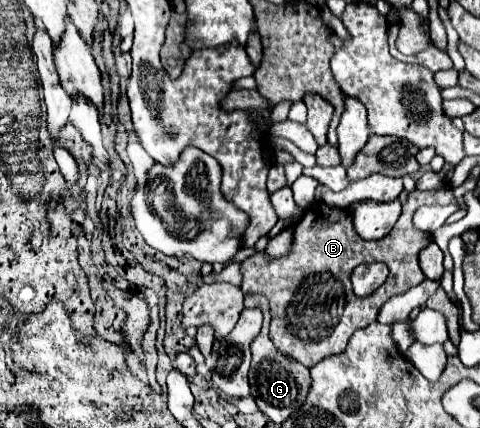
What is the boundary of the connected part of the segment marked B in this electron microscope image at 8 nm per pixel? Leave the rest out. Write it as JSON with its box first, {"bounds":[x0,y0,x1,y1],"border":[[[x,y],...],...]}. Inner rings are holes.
{"bounds":[241,190,455,368],"border":[[[451,190],[411,192],[393,230],[377,242],[369,242],[357,236],[347,210],[331,208],[323,202],[311,204],[303,218],[295,224],[293,252],[289,252],[289,256],[283,256],[281,260],[269,260],[261,250],[241,262],[243,294],[263,294],[269,300],[269,338],[273,340],[273,346],[307,368],[313,368],[319,360],[331,354],[341,354],[349,336],[355,330],[375,322],[377,312],[391,296],[407,292],[425,278],[419,268],[419,252],[429,246],[431,238],[411,224],[415,210],[421,204],[431,206],[453,202],[455,198]],[[375,260],[381,260],[389,266],[389,278],[381,290],[375,290],[369,298],[357,298],[351,290],[351,270],[359,264]]]}

